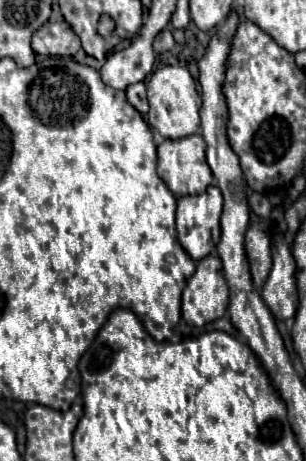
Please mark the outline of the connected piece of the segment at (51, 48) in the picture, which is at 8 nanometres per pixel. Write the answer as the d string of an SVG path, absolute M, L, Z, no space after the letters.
M46 23L32 37L32 49L38 55L54 55L54 57L72 57L80 49L78 35L64 23Z

